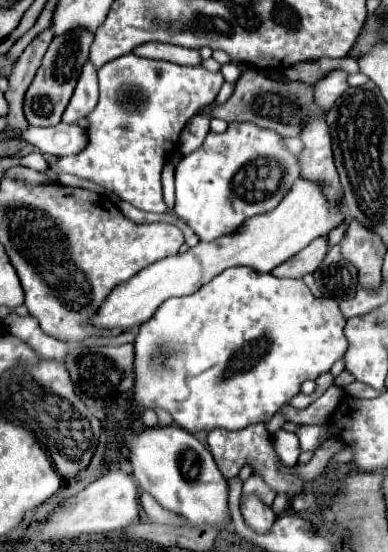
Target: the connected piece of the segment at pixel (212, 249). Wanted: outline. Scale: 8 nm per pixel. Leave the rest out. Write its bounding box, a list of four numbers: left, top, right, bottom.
[93,177,345,329]

